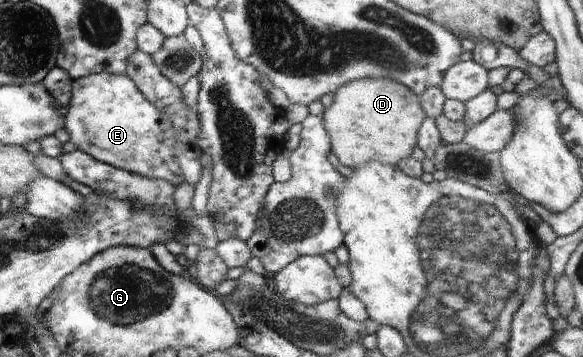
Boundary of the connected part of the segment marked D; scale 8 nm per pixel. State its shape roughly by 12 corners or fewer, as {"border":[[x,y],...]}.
{"border":[[393,79],[334,93],[322,119],[332,153],[355,170],[397,166],[426,114]]}

